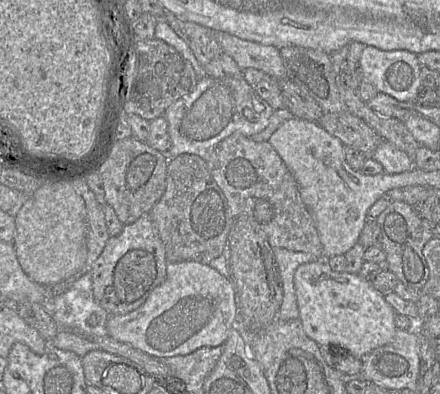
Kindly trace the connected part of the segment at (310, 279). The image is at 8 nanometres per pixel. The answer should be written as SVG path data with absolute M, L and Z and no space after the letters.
M318 258L298 266L294 273L294 289L302 328L320 347L330 346L336 351L336 346L344 346L361 359L393 341L398 329L396 311L371 281L359 274L334 271L327 259Z

